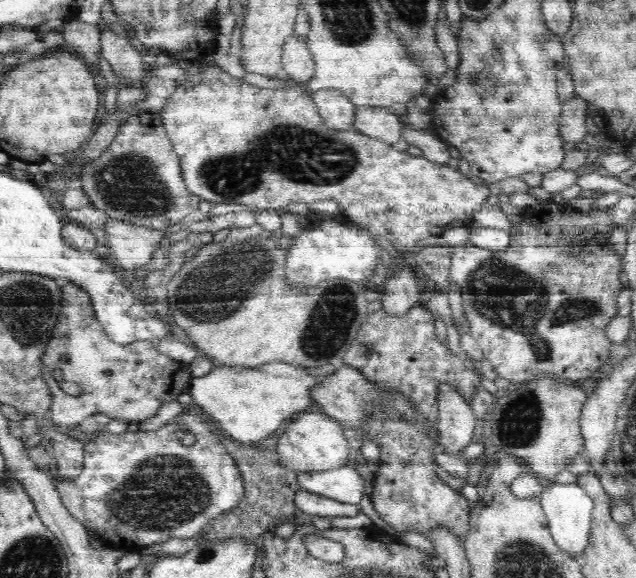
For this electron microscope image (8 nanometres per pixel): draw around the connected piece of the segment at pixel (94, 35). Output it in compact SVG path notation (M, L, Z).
M70 19L63 24L64 44L74 48L75 53L91 65L101 57L100 29L98 25L86 24L76 19Z

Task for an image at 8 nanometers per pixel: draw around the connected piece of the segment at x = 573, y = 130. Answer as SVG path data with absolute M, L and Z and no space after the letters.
M572 98L566 102L561 112L559 135L563 142L578 142L586 137L591 130L586 124L586 102L582 98Z

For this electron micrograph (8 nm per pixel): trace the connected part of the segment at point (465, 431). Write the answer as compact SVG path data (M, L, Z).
M440 386L437 400L438 443L440 451L458 453L472 441L478 420L456 387Z

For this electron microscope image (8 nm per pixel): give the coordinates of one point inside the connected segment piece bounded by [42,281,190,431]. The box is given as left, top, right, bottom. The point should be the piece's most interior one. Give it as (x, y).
(132, 382)

